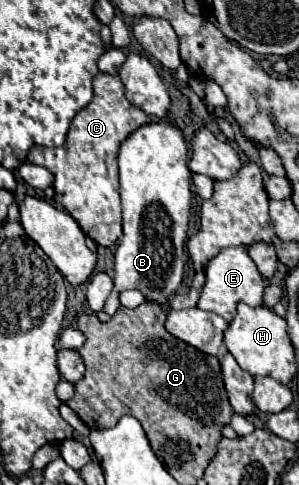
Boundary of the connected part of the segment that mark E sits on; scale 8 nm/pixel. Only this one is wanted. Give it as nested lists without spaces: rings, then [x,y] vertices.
[[[245,246],[223,248],[215,258],[209,260],[209,264],[205,268],[205,286],[201,290],[201,298],[199,298],[197,306],[201,310],[215,312],[215,314],[223,316],[227,322],[231,322],[231,318],[235,316],[237,302],[243,300],[249,306],[261,306],[263,304],[263,300],[261,300],[263,288],[265,288],[265,278],[257,270],[251,256],[247,254],[247,248]]]

